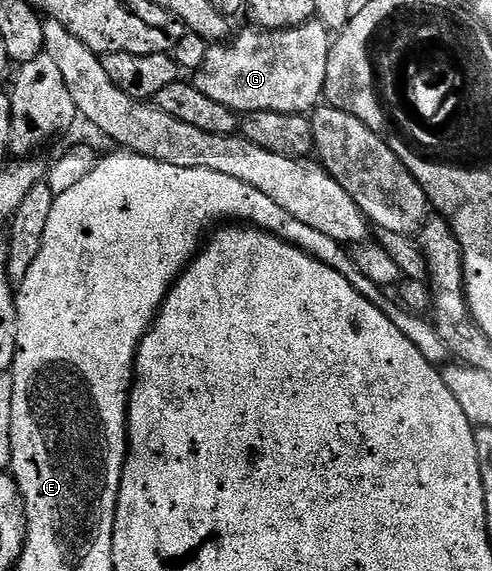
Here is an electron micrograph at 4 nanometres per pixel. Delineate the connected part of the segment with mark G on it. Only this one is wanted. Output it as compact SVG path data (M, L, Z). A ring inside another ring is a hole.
M319 21L302 23L298 27L290 27L287 31L253 30L242 31L239 35L237 32L225 45L215 46L212 57L206 58L204 63L193 72L194 87L200 89L204 97L212 97L212 101L220 101L220 105L228 105L228 109L239 113L271 111L306 115L313 112L319 106L326 89L332 32Z

